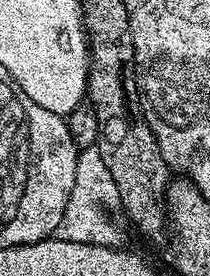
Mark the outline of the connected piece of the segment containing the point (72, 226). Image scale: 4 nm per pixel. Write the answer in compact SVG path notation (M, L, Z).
M96 145L81 149L76 155L74 188L70 192L70 200L66 200L66 212L62 212L62 220L58 220L55 238L74 244L119 247L124 234L112 219L112 209L115 211L119 204L118 188L114 184L114 176L110 176L102 161L102 152L98 152Z

